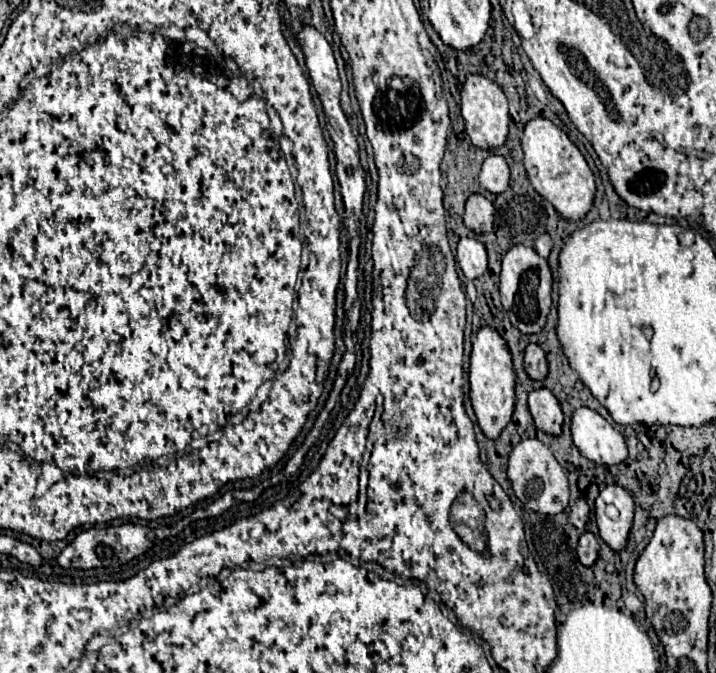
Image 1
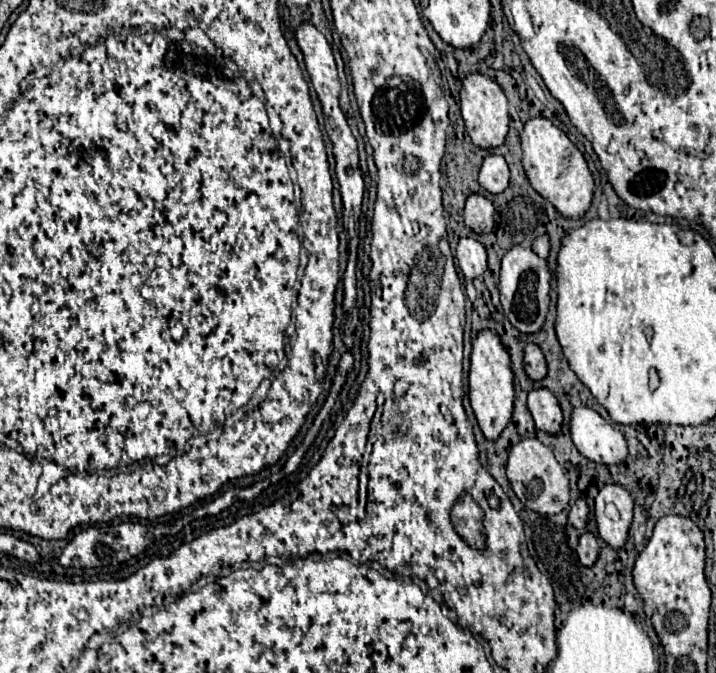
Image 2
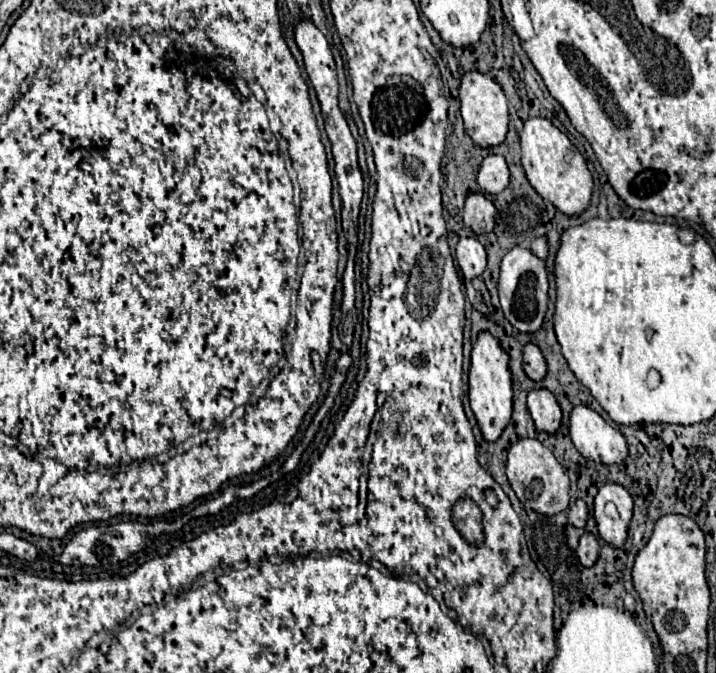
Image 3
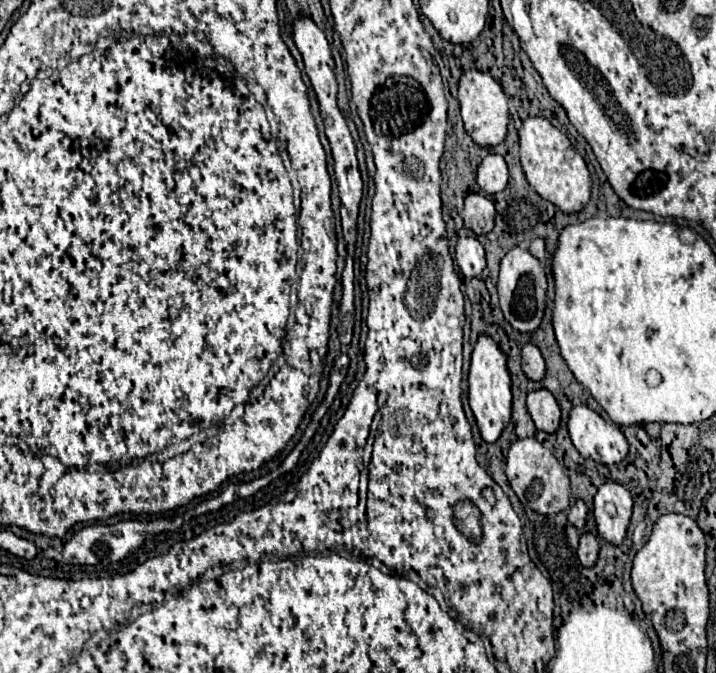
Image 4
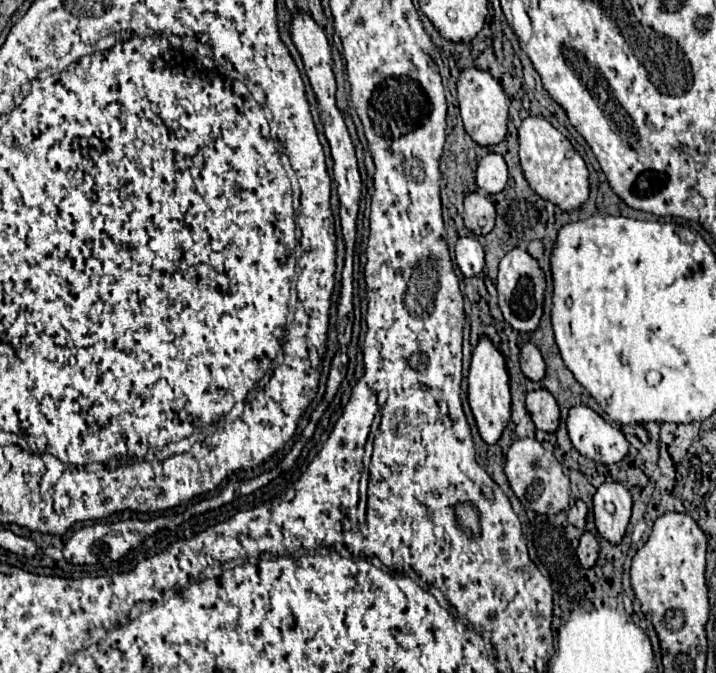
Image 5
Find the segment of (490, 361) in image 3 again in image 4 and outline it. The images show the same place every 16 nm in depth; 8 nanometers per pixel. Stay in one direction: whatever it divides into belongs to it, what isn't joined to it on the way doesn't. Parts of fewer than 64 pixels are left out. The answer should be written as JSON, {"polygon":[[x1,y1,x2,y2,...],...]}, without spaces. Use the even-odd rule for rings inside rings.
{"polygon":[[482,334,474,346,472,352,472,364,470,364,470,374,468,374,468,402,474,412,478,430,484,438,484,442,494,444,504,426,510,422,510,406,512,406,512,392,510,392,510,374,506,368,506,356,504,352,496,346,496,342]]}

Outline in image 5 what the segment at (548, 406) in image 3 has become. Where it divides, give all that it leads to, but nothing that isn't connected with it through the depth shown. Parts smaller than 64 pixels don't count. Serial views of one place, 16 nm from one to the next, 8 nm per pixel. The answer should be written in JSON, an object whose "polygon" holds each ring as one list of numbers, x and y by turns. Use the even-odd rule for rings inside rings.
{"polygon":[[534,390,526,396,526,410,532,416,538,430,554,432,558,428,560,410,556,400,552,400,552,394,548,390]]}

